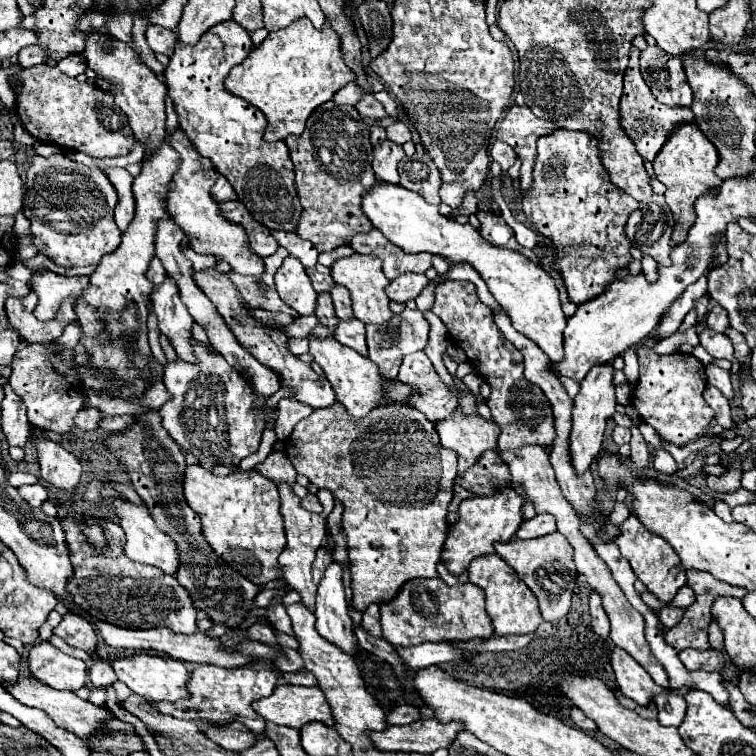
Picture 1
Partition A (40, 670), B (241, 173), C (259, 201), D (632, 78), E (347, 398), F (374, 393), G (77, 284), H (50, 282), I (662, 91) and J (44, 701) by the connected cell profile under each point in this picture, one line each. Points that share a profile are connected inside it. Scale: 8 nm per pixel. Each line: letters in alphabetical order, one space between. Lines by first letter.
A
B C
D
E F
G H
I
J

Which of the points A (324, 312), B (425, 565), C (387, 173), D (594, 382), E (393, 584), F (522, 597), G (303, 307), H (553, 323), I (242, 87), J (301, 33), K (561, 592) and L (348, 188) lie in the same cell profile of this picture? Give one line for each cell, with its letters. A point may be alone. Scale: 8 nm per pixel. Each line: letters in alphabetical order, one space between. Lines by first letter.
A
B E
C
D
F
G
H
I J
K
L

